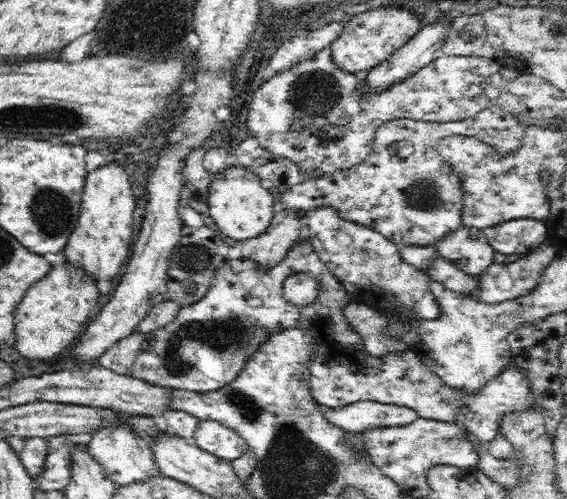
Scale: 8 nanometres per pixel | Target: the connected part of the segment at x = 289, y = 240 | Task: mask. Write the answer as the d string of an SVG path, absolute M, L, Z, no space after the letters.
M284 209L273 214L270 225L258 237L242 240L242 259L251 259L263 269L278 265L299 241L304 222L302 215Z

